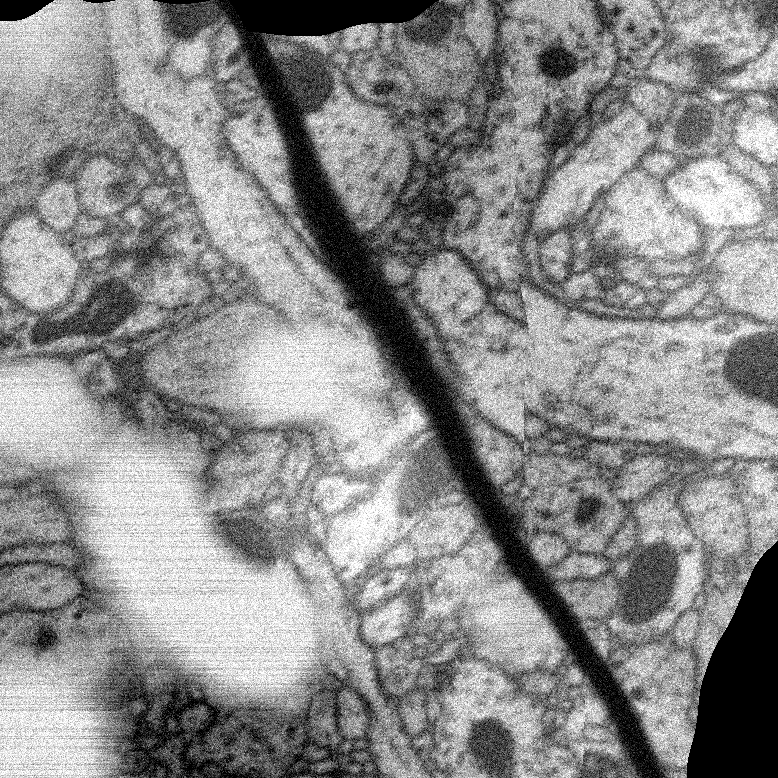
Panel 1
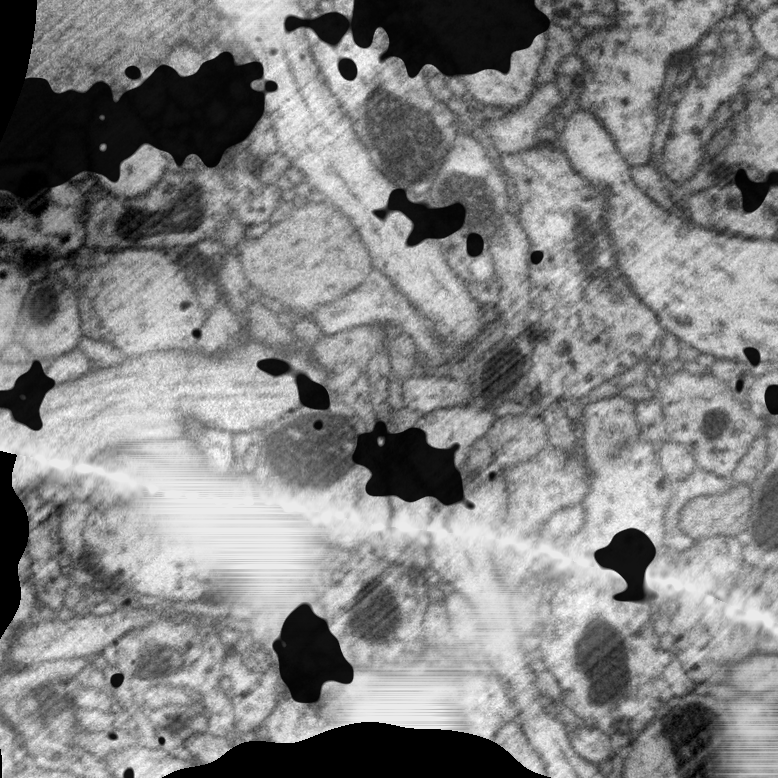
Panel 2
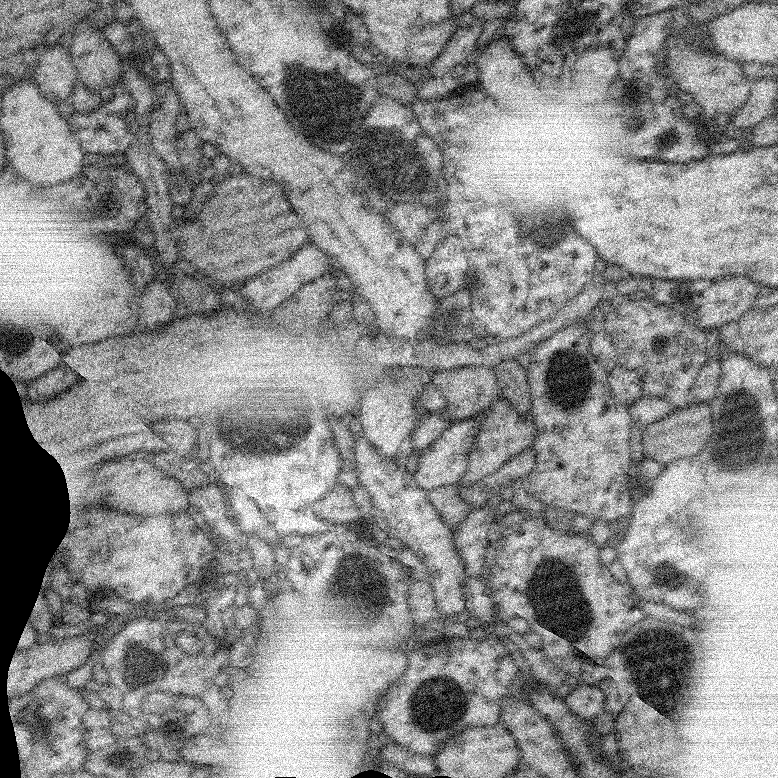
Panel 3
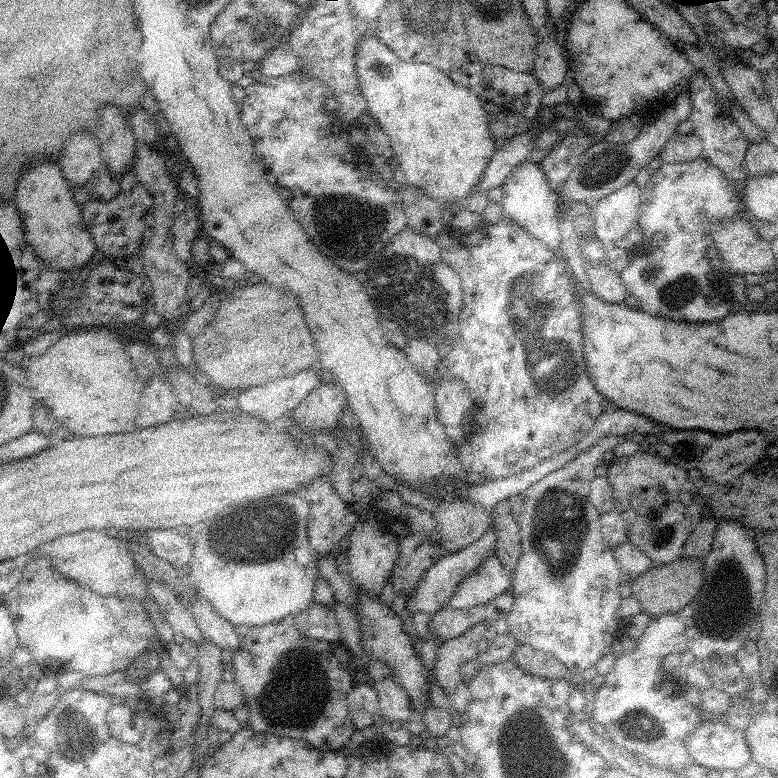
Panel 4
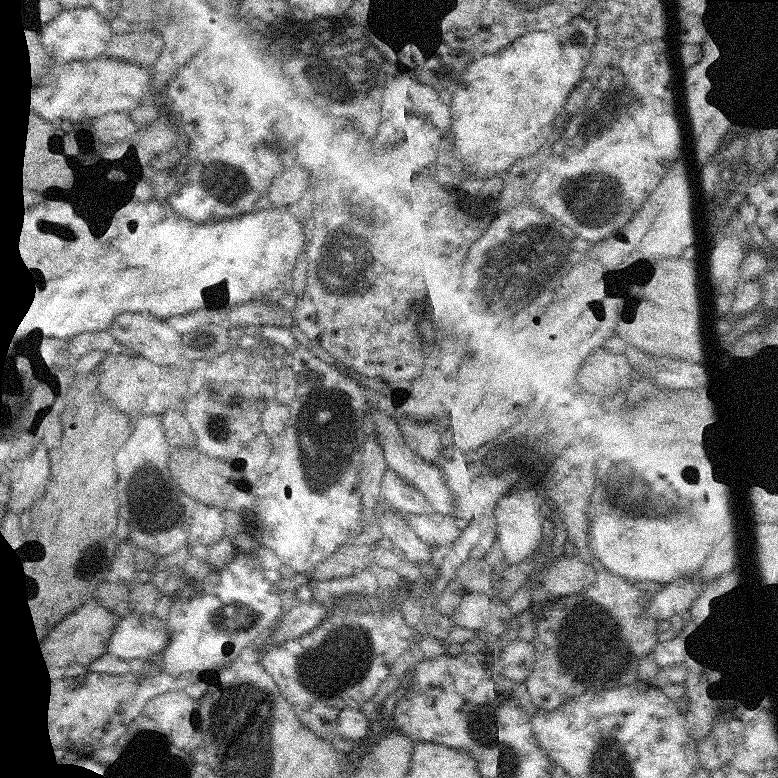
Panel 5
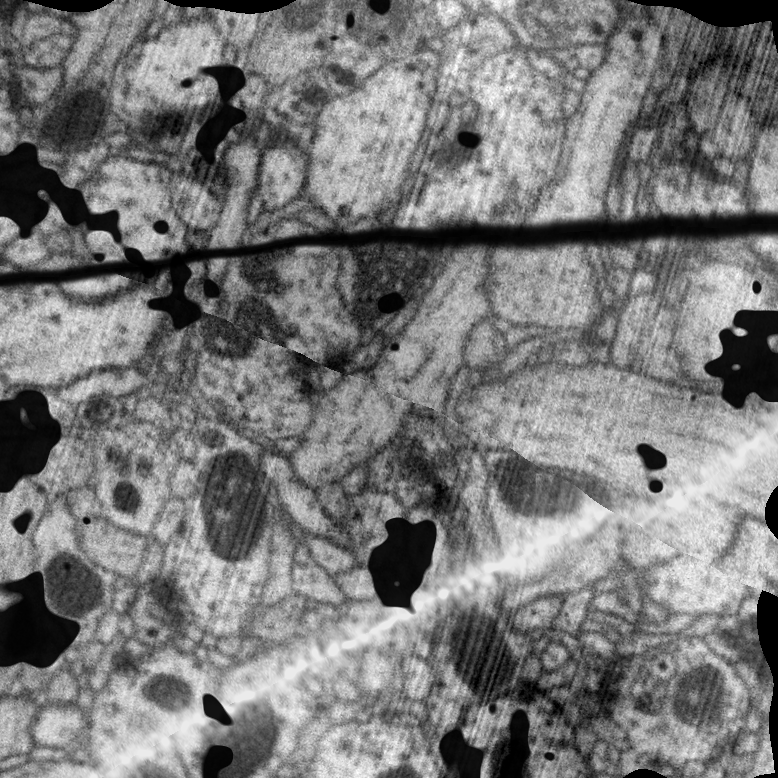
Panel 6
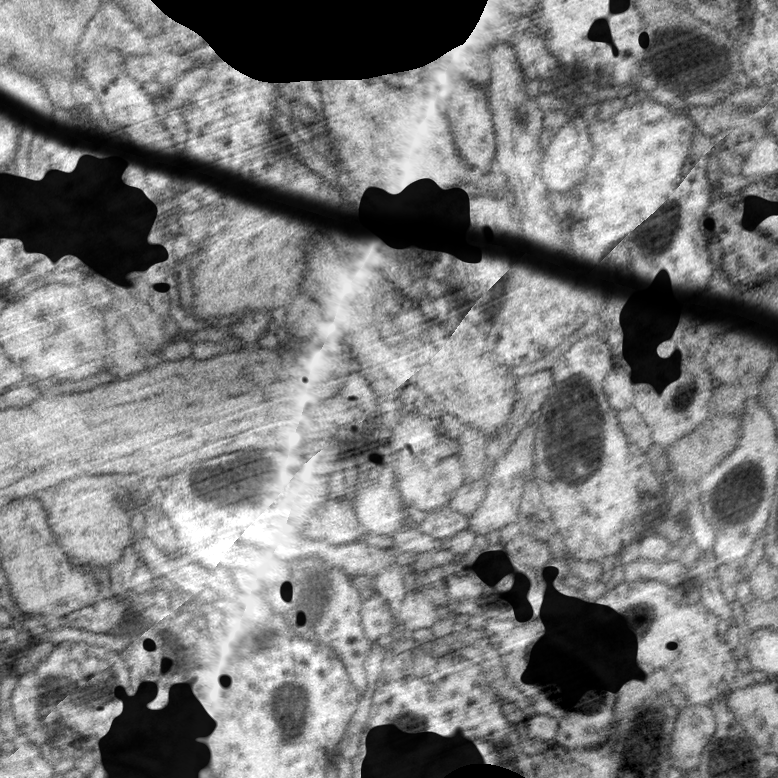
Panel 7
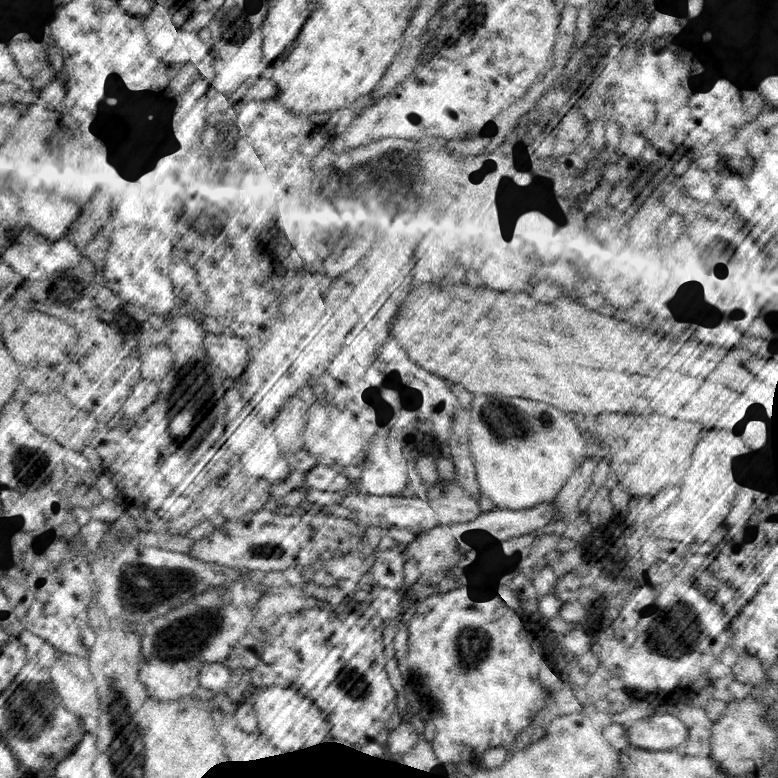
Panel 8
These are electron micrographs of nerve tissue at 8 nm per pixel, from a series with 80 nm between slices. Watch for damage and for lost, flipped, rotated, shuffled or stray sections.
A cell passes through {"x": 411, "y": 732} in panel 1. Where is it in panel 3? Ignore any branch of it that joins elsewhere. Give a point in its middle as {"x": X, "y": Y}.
{"x": 470, "y": 538}

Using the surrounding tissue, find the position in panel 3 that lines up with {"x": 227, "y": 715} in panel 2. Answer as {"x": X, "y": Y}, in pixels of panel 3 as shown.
{"x": 222, "y": 714}

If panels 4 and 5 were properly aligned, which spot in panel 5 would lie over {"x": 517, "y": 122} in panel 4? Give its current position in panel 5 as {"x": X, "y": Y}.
{"x": 431, "y": 83}

